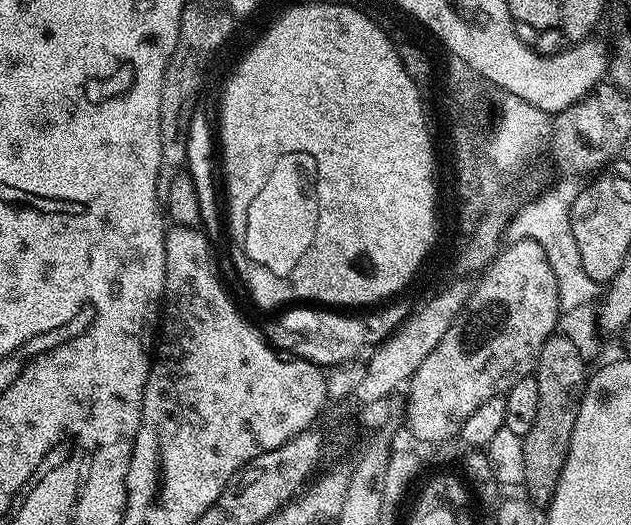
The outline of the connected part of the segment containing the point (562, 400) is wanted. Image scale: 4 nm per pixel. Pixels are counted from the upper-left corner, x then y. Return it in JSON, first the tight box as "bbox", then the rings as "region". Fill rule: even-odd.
{"bbox":[522,334,588,506],"region":[[[555,334],[544,342],[538,355],[538,365],[534,367],[533,377],[536,382],[540,403],[536,409],[536,422],[532,430],[522,437],[524,442],[524,489],[525,495],[535,505],[542,506],[554,495],[562,467],[568,454],[570,435],[576,426],[576,414],[586,390],[588,371],[587,361],[561,334]]]}

